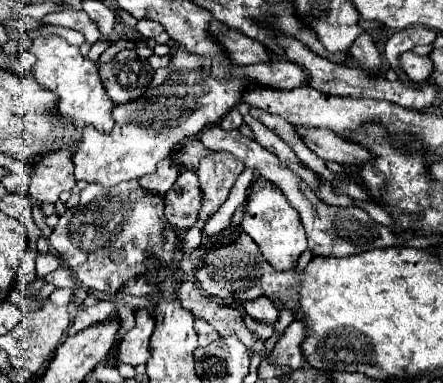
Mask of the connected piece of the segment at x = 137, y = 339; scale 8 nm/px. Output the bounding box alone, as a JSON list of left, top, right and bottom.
[118,310,154,366]

